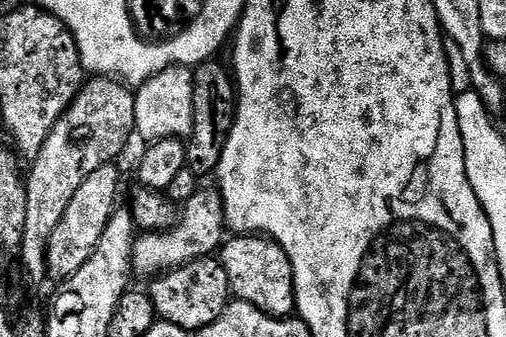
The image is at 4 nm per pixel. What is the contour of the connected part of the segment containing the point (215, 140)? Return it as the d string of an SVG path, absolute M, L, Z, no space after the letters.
M219 60L202 61L195 66L193 75L193 129L186 141L186 165L197 175L215 174L222 147L226 143L232 123L236 119L238 90L233 78L219 65Z

